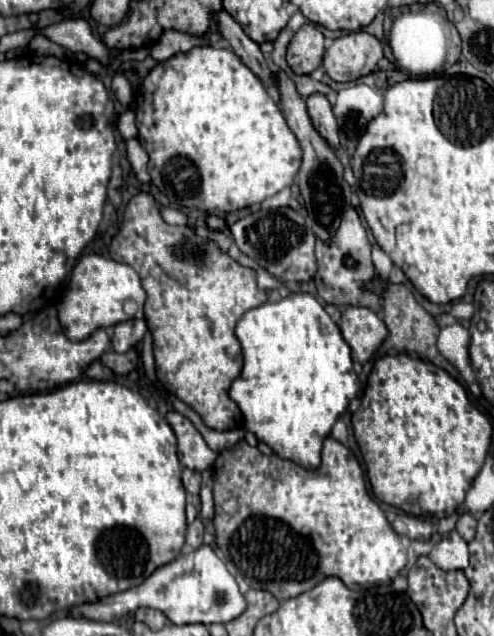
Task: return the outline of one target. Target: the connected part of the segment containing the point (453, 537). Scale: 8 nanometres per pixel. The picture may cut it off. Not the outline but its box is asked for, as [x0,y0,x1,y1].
[431,531,469,571]

